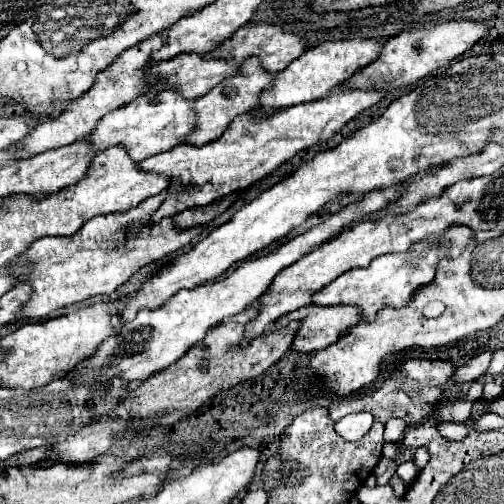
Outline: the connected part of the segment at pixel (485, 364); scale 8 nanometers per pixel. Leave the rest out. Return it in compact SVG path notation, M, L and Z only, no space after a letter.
M481 352L479 356L475 356L469 364L465 364L465 366L461 366L461 368L457 368L457 372L453 374L453 380L457 382L457 384L461 384L461 382L471 382L471 380L477 380L487 368L489 368L489 364L491 364L491 358L493 358L493 352Z

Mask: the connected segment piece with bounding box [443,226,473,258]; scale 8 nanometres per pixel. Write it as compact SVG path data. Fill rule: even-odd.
M453 226L449 230L443 232L445 238L451 240L451 252L449 252L449 258L455 258L457 254L461 254L469 242L469 238L473 236L473 230L465 228L465 226Z

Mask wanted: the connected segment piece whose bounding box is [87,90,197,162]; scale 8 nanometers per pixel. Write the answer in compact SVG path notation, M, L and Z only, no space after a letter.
M163 90L161 94L157 94L157 102L149 102L145 96L141 96L135 102L131 102L129 106L109 112L105 118L101 118L101 122L87 136L87 140L93 142L97 150L105 150L105 148L123 144L127 148L129 156L133 160L141 162L157 152L177 146L187 136L187 132L191 132L191 128L195 128L197 114L193 110L193 102L195 100L183 98L181 90Z

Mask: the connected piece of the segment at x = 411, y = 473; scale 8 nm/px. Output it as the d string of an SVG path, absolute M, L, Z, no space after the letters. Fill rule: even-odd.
M413 461L405 462L396 470L396 474L405 482L414 480L419 472Z

